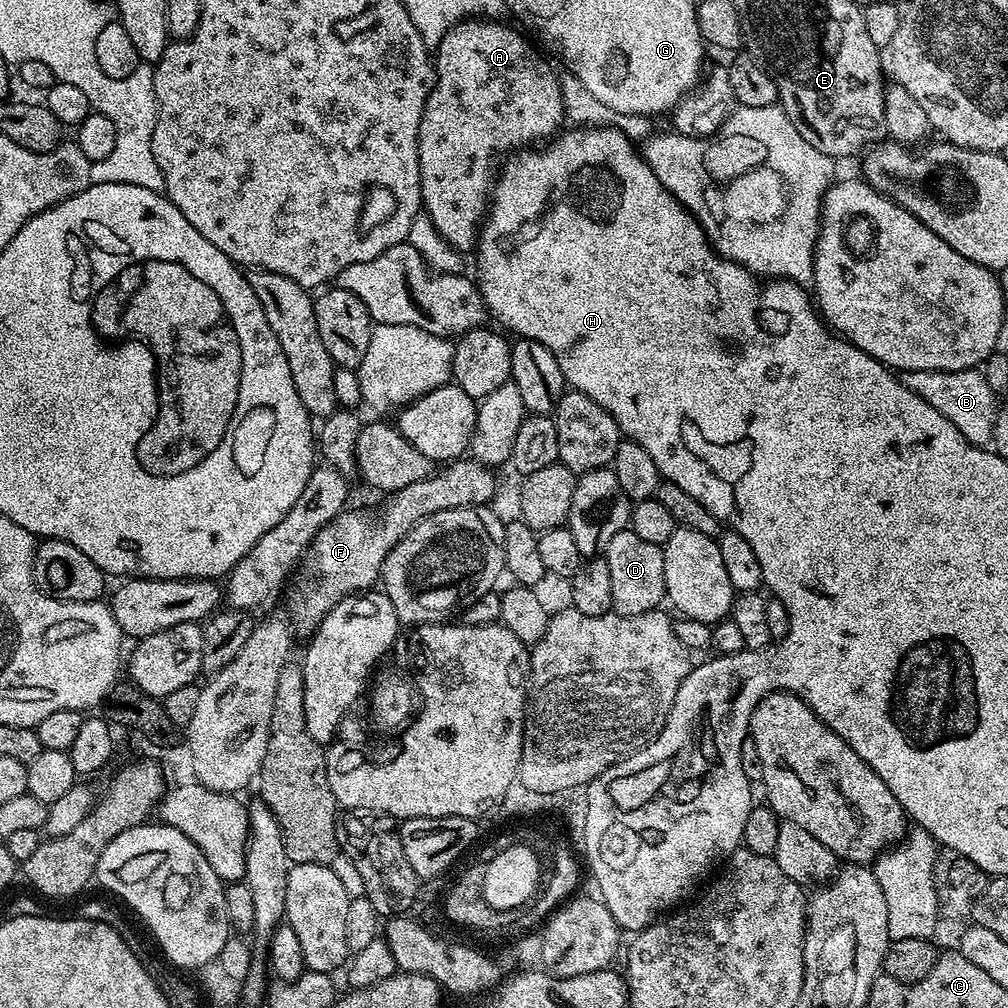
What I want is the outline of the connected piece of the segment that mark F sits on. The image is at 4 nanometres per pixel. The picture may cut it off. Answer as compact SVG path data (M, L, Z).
M471 458L453 460L439 472L433 471L425 480L410 482L394 498L388 498L384 509L380 512L376 524L371 524L360 512L345 510L316 531L312 543L303 557L304 572L312 576L312 580L300 576L292 584L292 616L291 623L295 631L311 637L326 614L338 606L347 596L367 592L372 584L381 579L384 563L390 550L418 521L447 508L466 508L484 506L496 492L496 476L491 467L479 464Z

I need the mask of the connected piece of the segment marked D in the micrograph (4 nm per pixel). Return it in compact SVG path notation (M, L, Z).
M631 530L614 534L604 547L602 558L610 566L610 578L614 589L612 611L618 616L633 616L657 611L665 603L666 574L664 573L664 549L654 542L638 538Z

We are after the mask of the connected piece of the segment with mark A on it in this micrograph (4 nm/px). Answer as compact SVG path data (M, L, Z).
M480 18L475 22L464 22L447 32L442 42L434 50L434 83L431 85L428 101L418 126L418 170L420 171L420 203L430 222L437 228L438 234L452 248L461 254L468 254L476 247L478 229L487 213L490 203L490 193L498 175L498 165L505 154L515 153L525 146L547 141L561 131L565 123L564 99L560 89L560 76L552 73L552 68L511 28L508 24L500 24L496 18Z

